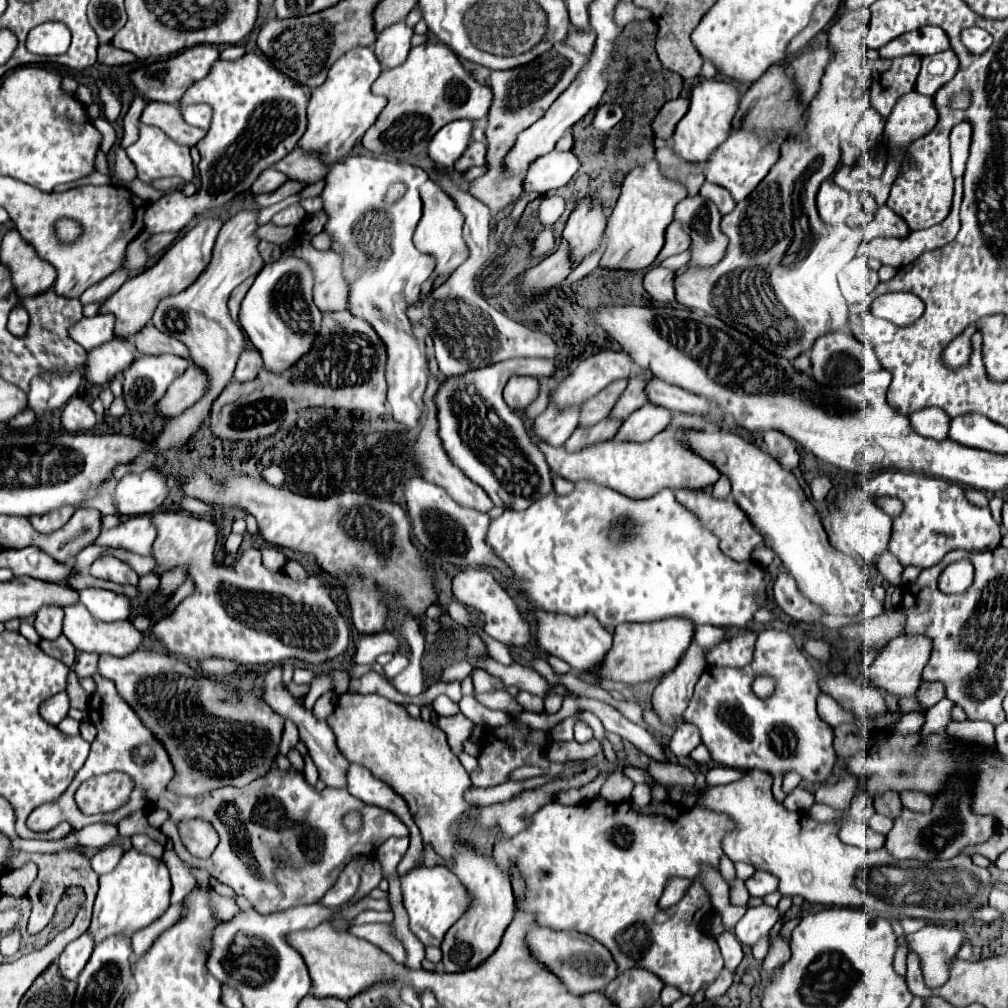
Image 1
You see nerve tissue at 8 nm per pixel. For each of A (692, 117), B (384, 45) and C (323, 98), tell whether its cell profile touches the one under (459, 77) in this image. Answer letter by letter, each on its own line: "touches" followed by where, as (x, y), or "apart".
A: apart
B: touches (399, 64)
C: touches (381, 110)

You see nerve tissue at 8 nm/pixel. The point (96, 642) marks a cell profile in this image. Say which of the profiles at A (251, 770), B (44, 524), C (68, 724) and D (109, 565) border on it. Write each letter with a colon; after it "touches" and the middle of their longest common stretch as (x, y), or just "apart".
A: touches (121, 656)
B: apart
C: apart
D: apart

